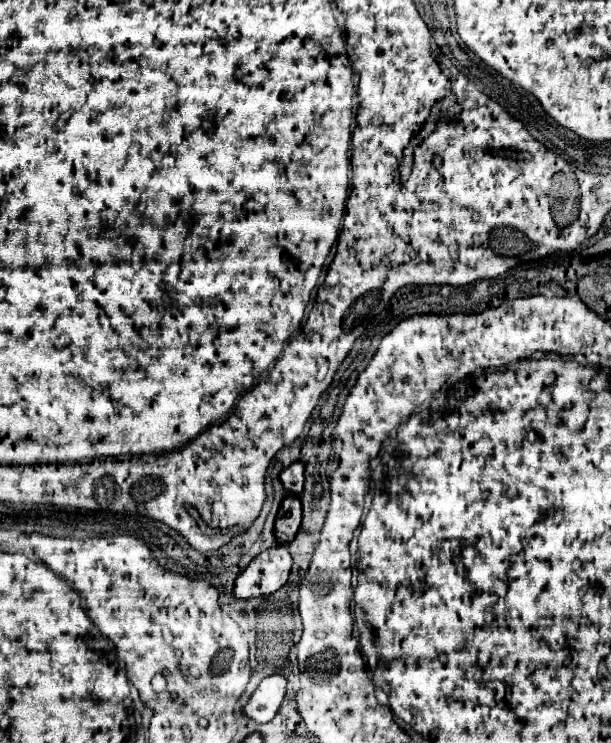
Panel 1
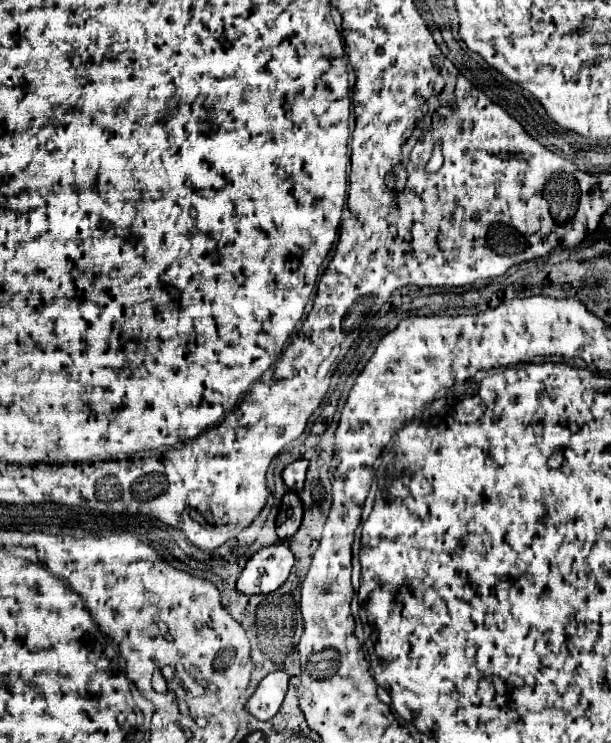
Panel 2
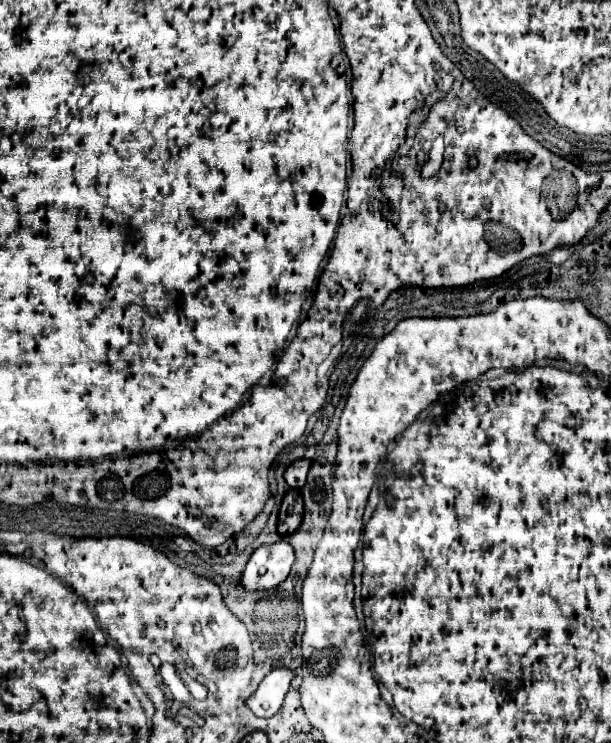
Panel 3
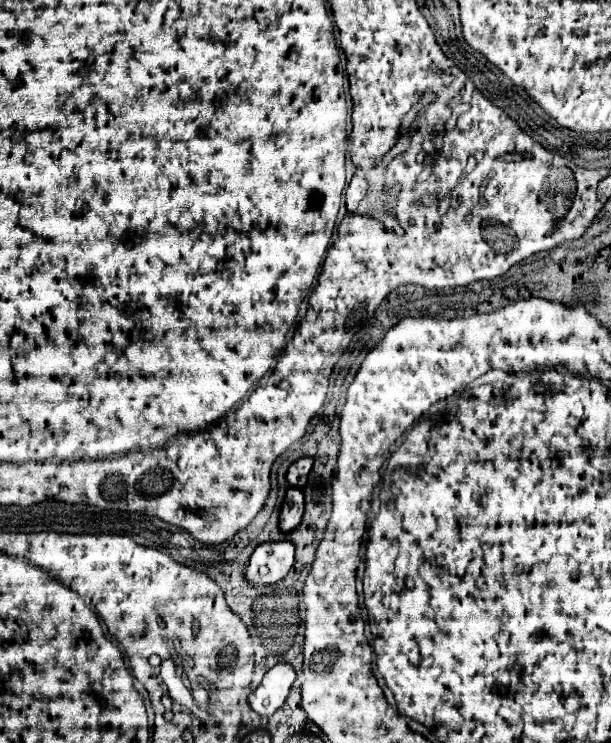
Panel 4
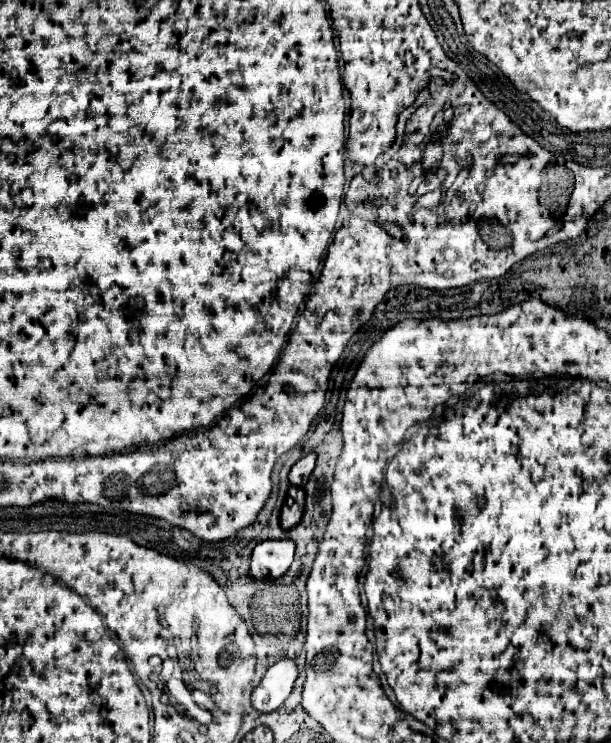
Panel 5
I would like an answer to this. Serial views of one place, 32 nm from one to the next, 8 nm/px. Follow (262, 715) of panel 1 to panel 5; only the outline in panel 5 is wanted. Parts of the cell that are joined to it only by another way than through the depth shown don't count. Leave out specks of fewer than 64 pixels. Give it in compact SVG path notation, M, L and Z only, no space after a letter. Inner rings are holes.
M282 658L280 662L268 668L262 682L254 688L252 706L262 714L274 712L290 696L296 678L298 678L298 670L294 660Z

